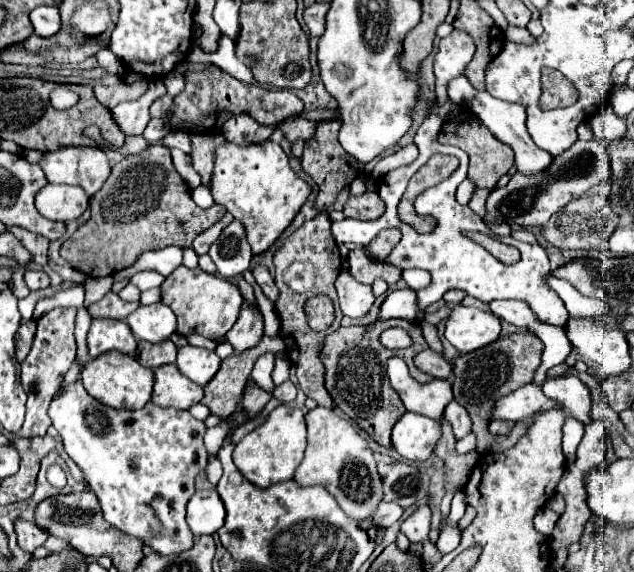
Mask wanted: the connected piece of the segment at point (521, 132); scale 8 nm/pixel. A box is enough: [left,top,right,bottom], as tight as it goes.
[449,77,553,173]

